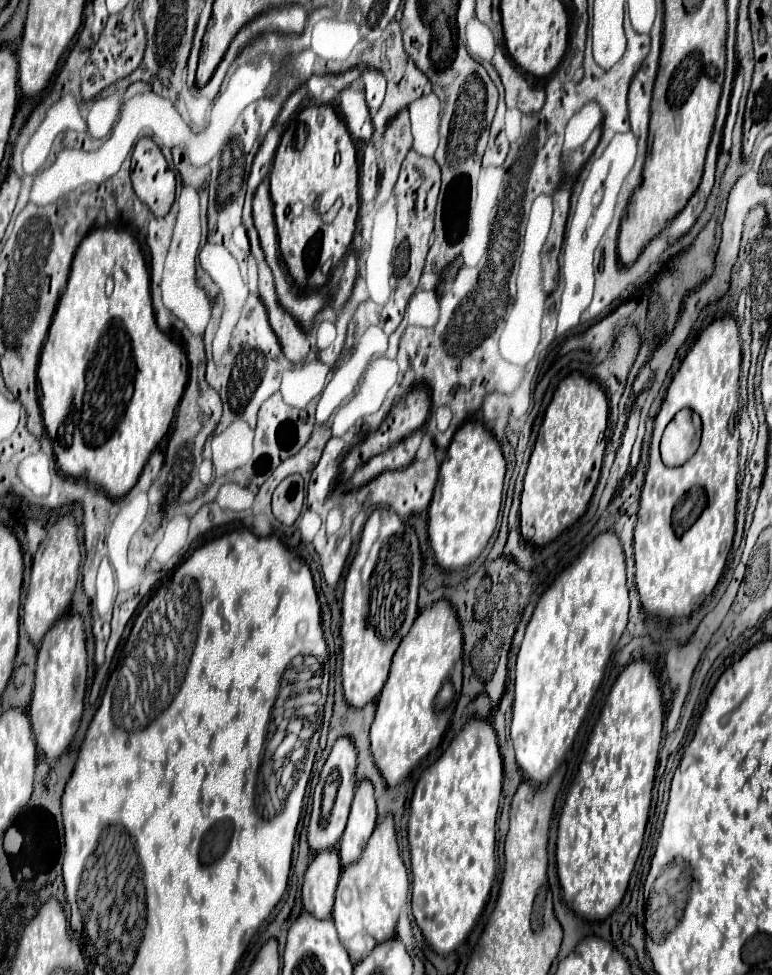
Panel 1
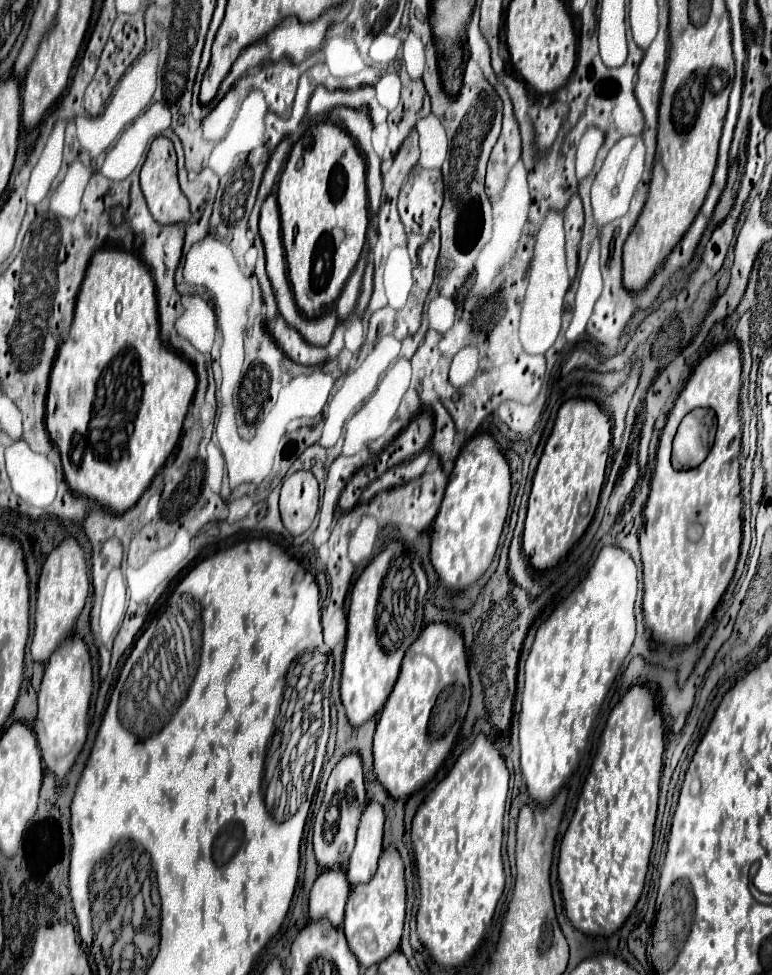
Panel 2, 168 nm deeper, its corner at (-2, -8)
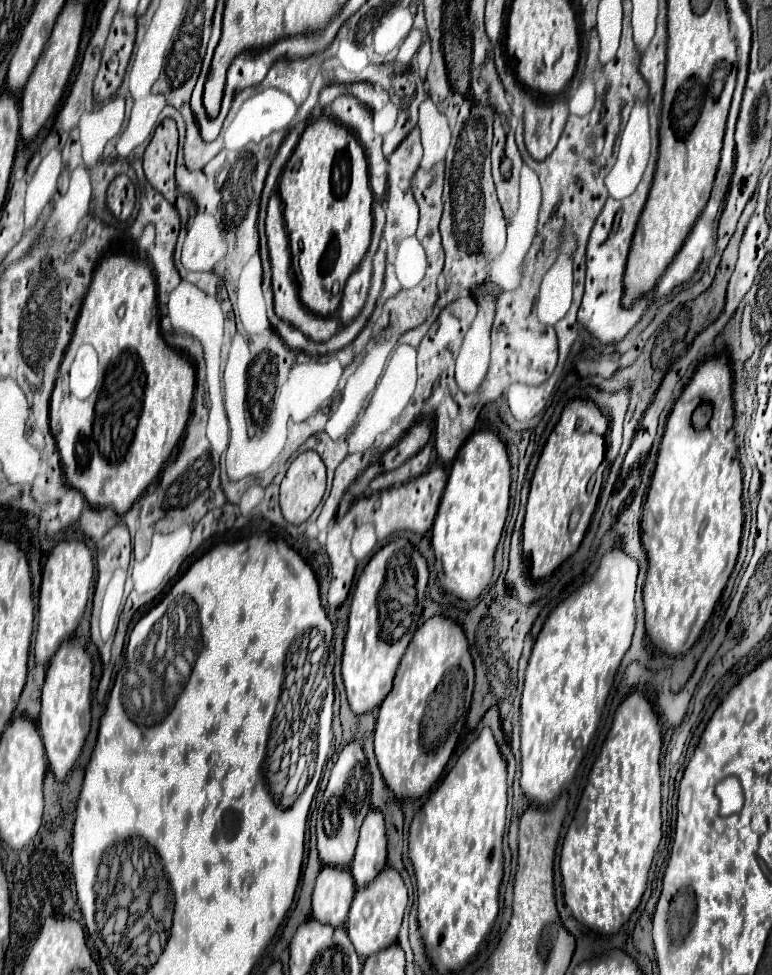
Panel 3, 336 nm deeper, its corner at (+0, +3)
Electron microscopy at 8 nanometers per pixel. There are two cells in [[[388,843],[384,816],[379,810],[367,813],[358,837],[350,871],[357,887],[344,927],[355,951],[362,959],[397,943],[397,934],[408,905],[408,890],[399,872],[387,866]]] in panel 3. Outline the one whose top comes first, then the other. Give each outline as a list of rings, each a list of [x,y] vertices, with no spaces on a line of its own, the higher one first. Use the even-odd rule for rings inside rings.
[[[379,810],[367,813],[358,837],[350,871],[358,889],[371,884],[387,865],[388,843],[384,816]]]
[[[391,866],[383,867],[382,872],[379,872],[371,884],[356,889],[344,927],[360,958],[368,959],[376,952],[397,943],[397,934],[399,934],[407,905],[408,890],[405,882],[399,872]]]

